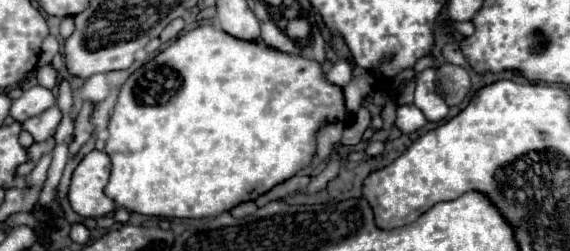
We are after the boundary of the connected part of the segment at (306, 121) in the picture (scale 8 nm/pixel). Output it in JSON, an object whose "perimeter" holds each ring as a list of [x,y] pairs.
{"perimeter":[[[198,26],[186,34],[182,34],[176,42],[172,42],[166,50],[162,50],[154,60],[146,62],[138,68],[120,88],[118,102],[114,106],[108,132],[110,138],[106,142],[106,154],[112,160],[112,174],[106,186],[106,194],[126,210],[146,214],[146,216],[166,216],[166,218],[208,218],[218,216],[222,212],[232,210],[236,204],[256,200],[258,196],[272,190],[276,184],[292,178],[300,170],[308,168],[312,158],[316,156],[316,132],[332,122],[350,124],[350,114],[346,110],[344,90],[332,84],[322,70],[322,64],[316,60],[308,60],[304,56],[292,56],[288,52],[280,52],[276,48],[268,48],[266,44],[258,44],[254,40],[240,40],[236,36],[228,36],[222,28],[214,26]]]}

